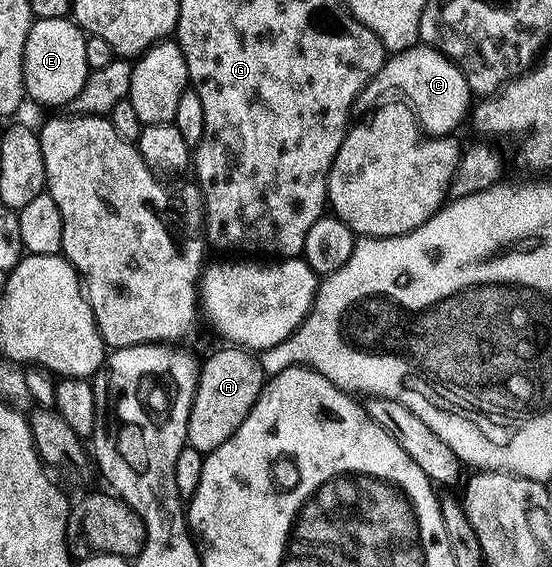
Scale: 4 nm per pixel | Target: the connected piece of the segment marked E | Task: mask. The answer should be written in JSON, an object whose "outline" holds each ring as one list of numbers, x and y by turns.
{"outline":[[38,18,29,28,25,45,25,92,41,106,68,107,89,75,86,35,69,18]]}

